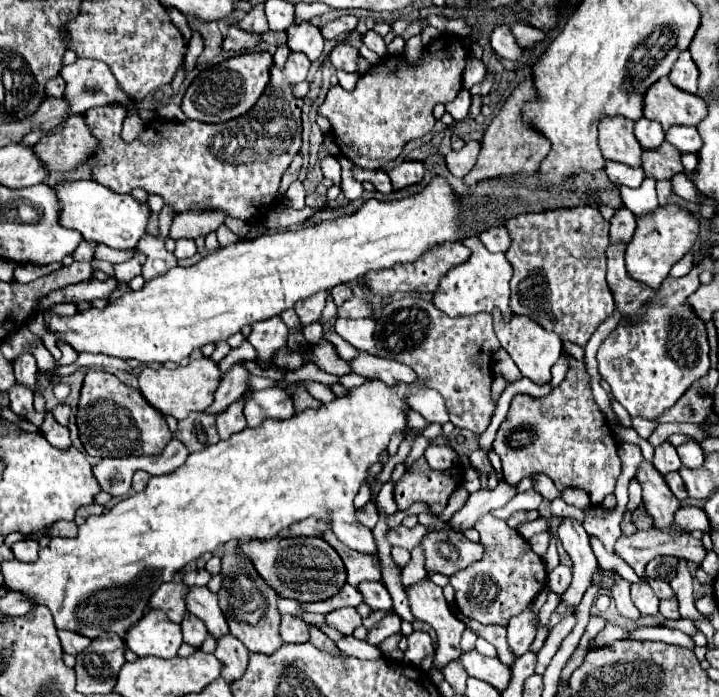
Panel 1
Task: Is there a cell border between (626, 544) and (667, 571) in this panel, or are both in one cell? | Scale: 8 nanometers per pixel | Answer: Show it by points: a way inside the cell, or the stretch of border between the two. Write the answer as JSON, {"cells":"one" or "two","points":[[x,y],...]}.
{"cells":"two","points":[[648,576],[645,573],[645,567],[647,566],[647,563],[649,563],[649,561],[652,561],[655,557],[669,556],[677,557],[679,559]]}

